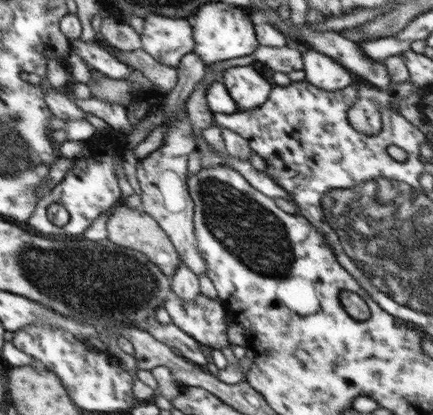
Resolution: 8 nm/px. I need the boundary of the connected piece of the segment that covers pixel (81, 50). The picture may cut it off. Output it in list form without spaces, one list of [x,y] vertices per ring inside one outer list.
[[[69,39],[71,48],[76,51],[78,56],[82,57],[84,62],[98,70],[102,75],[114,78],[114,80],[125,79],[134,68],[120,62],[114,55],[106,51],[104,47],[97,42],[87,42],[78,39]]]

